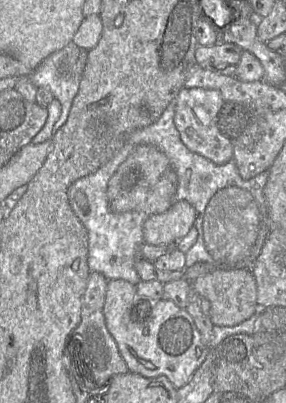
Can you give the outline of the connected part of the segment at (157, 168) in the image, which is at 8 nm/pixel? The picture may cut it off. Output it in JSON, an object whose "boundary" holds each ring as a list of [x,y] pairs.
{"boundary":[[[138,145],[108,181],[109,208],[113,213],[129,211],[141,211],[147,215],[162,213],[175,201],[177,184],[177,175],[166,155],[152,145]]]}

